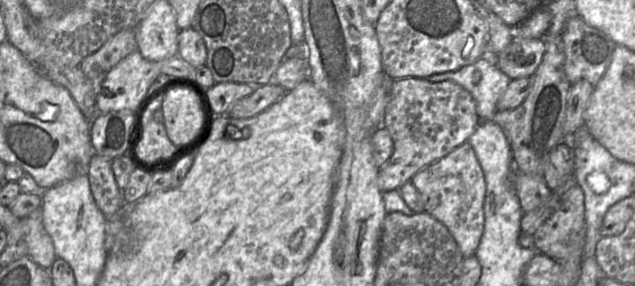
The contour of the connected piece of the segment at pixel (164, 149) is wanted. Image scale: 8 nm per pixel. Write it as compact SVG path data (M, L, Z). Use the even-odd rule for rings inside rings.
M158 97L145 110L143 114L142 137L137 144L137 155L151 164L169 161L180 149L169 139L163 123L164 97Z

